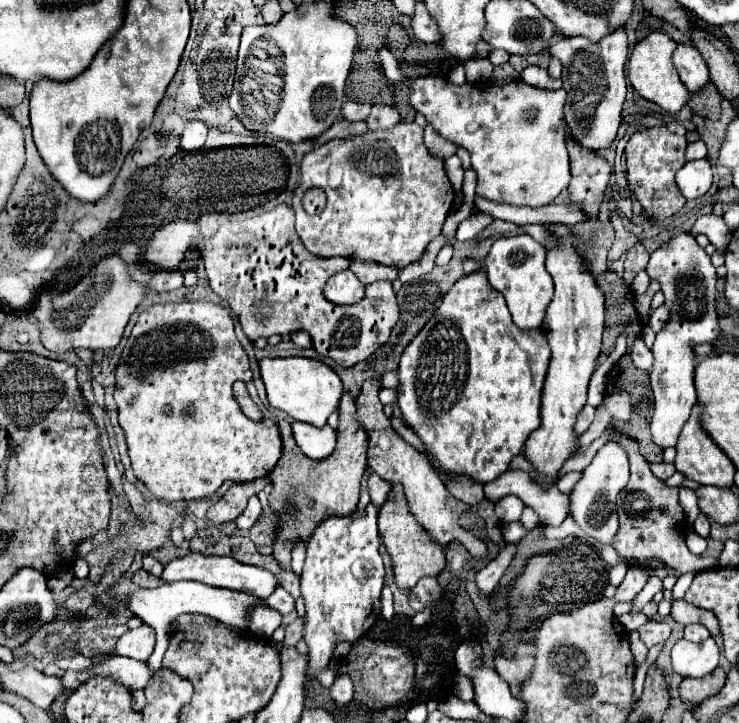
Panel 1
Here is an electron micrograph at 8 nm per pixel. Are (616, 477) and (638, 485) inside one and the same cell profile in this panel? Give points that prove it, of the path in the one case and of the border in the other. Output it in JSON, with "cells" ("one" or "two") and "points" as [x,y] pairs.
{"cells":"two","points":[[610,441],[620,444],[624,448],[630,464],[630,480],[627,487],[621,490],[617,496],[618,532],[612,545]]}

